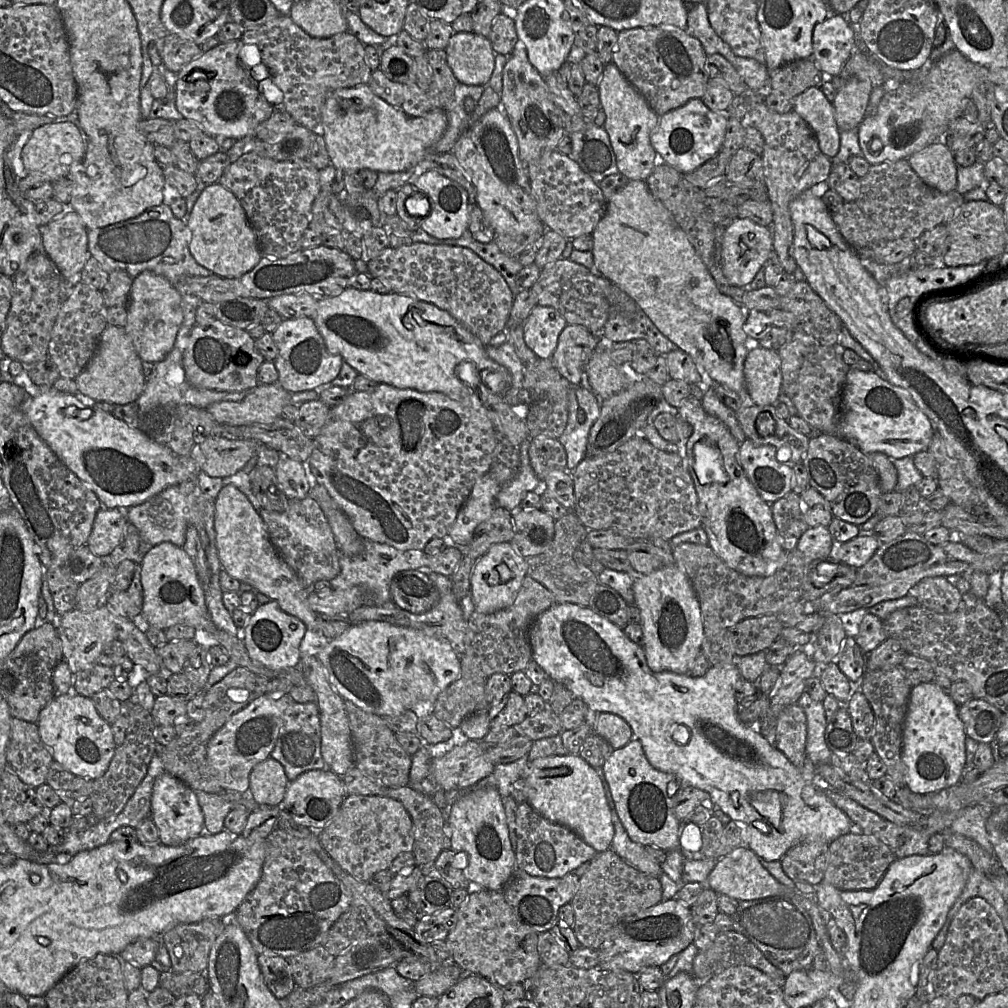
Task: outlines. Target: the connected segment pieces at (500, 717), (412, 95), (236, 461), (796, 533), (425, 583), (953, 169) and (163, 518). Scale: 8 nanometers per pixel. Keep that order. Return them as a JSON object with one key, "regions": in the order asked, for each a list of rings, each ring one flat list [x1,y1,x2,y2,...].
{"regions":[[[511,690,499,703,487,709,491,731,520,724,528,716,524,696]],[[428,50,426,56,432,69,432,82,427,90,422,90,417,83,401,84,391,81,379,69,372,71,368,86,378,97,410,117,419,117,434,109,447,108,453,100,458,81,448,66,445,50]],[[209,437,204,442,195,444,189,456,195,460,200,471,210,477,226,478,243,470,248,461,258,455,262,445,262,443,253,440]],[[791,491,771,506,780,545,787,552,796,550,800,537,809,528,803,515,800,495]],[[420,570,397,573,391,581,390,594,396,606,413,614,430,611,440,600,439,589]],[[943,138,913,153,907,161,930,188,944,193,956,189,957,164,954,153,943,142]],[[175,485,167,487,142,504,130,508,116,509,125,511,128,522,139,531,141,541,145,541,153,546,169,541,182,547,185,543,187,528,190,525,195,527,203,526,205,500,212,499,212,497,204,495,197,486,193,493,185,495]]]}

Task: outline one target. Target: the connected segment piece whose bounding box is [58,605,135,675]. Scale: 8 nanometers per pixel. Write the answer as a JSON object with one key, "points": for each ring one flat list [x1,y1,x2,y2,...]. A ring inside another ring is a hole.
{"points":[[106,605,88,612,74,608,60,616,58,634,62,644,63,657,73,675,98,663,98,658,106,646,116,639,123,642,135,627,132,619,114,613]]}

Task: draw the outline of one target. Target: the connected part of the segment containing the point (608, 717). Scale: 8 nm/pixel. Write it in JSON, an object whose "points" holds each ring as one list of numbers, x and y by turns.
{"points":[[609,712,598,714,595,733,605,739,613,750,626,746,634,738,630,725,622,717]]}

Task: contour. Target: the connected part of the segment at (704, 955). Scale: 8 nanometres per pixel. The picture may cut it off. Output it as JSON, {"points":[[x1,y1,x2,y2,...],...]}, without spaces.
{"points":[[734,930,720,931,707,949,698,952,692,974,699,983,705,983,725,969,738,965,760,970,781,988,785,984,784,972,773,965,747,937]]}

